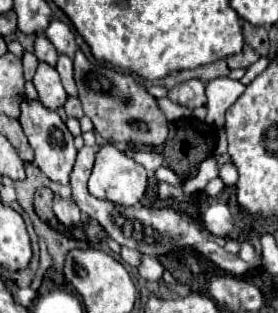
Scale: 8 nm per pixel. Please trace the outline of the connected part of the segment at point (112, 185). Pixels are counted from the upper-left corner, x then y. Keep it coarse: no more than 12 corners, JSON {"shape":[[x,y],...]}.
{"shape":[[113,144],[99,148],[89,194],[135,206],[147,170]]}

